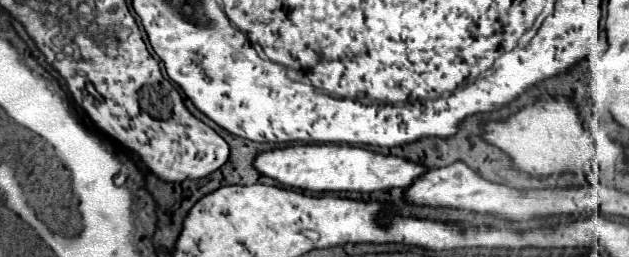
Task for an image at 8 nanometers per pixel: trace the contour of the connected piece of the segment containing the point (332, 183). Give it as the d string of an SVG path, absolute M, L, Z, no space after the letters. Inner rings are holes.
M303 144L303 146L289 146L289 148L279 148L279 150L271 150L271 152L263 152L263 154L259 154L259 156L257 156L257 158L255 158L255 166L257 166L257 168L259 168L259 172L263 172L263 174L265 174L265 176L271 176L271 178L275 178L275 180L277 180L277 182L281 182L281 184L285 184L285 186L293 186L293 188L301 188L301 190L311 190L311 192L363 192L363 194L367 194L367 192L371 192L371 190L373 190L373 192L377 192L377 190L387 190L387 188L395 188L395 186L399 186L399 188L407 188L407 184L413 184L413 180L415 180L415 178L417 178L417 176L421 176L421 174L423 174L423 172L427 172L427 170L425 170L425 168L423 168L423 166L419 166L419 164L413 164L413 162L409 162L409 160L403 160L403 158L397 158L397 156L383 156L383 154L377 154L377 152L371 152L371 150L365 150L365 148L357 148L357 146L345 146L345 144L343 144L343 146L339 146L339 144ZM321 188L371 188L371 190L321 190Z

